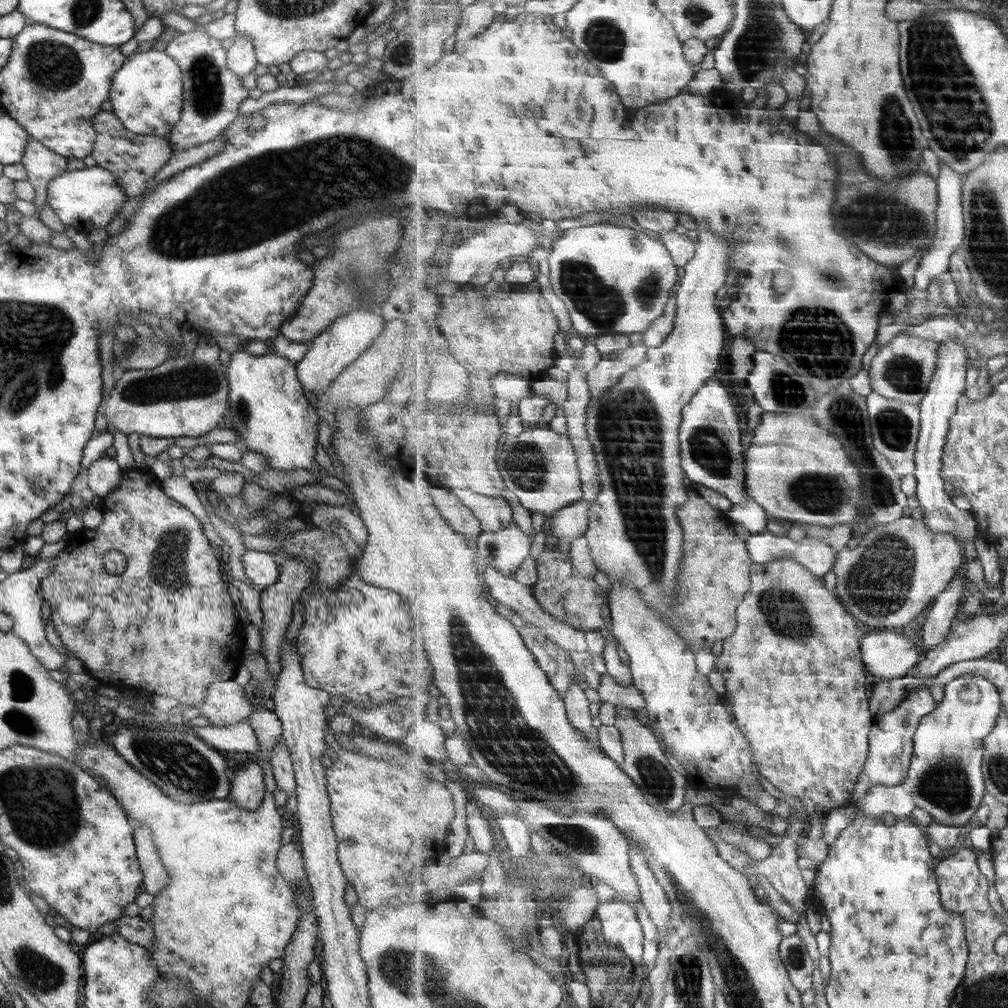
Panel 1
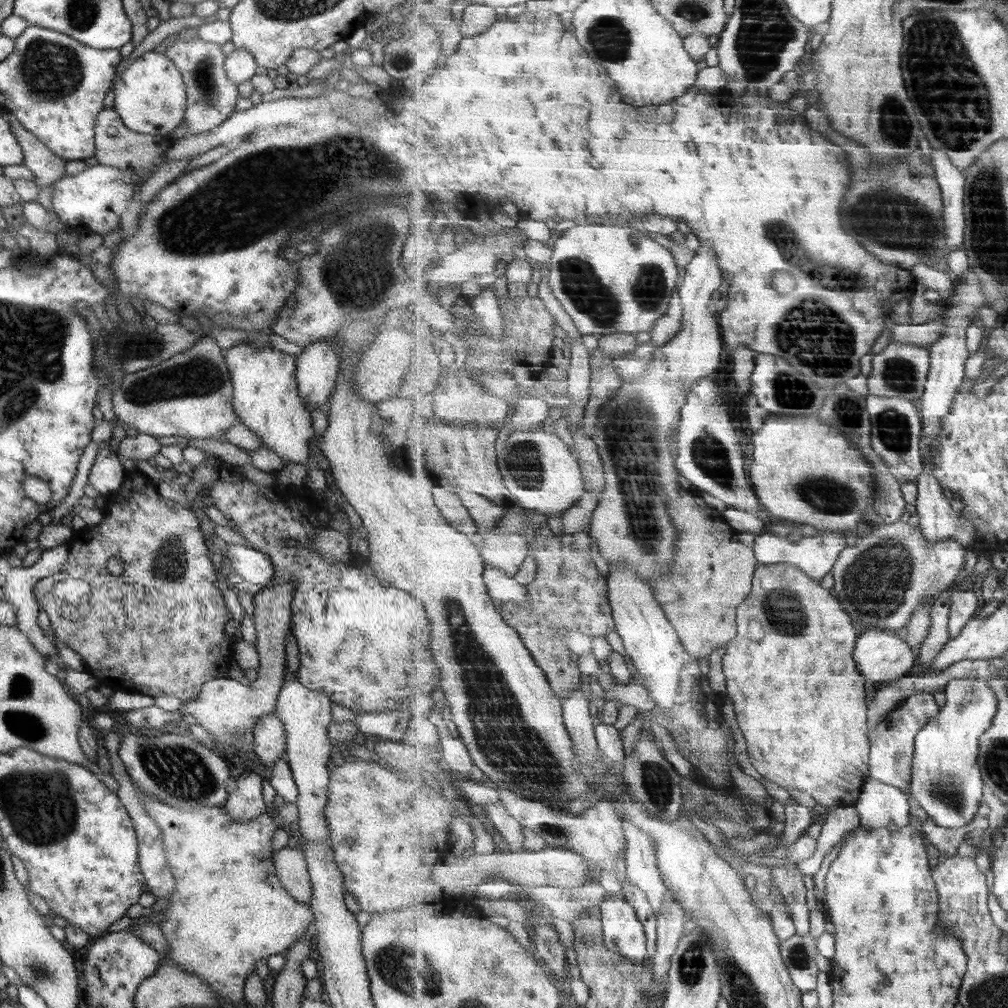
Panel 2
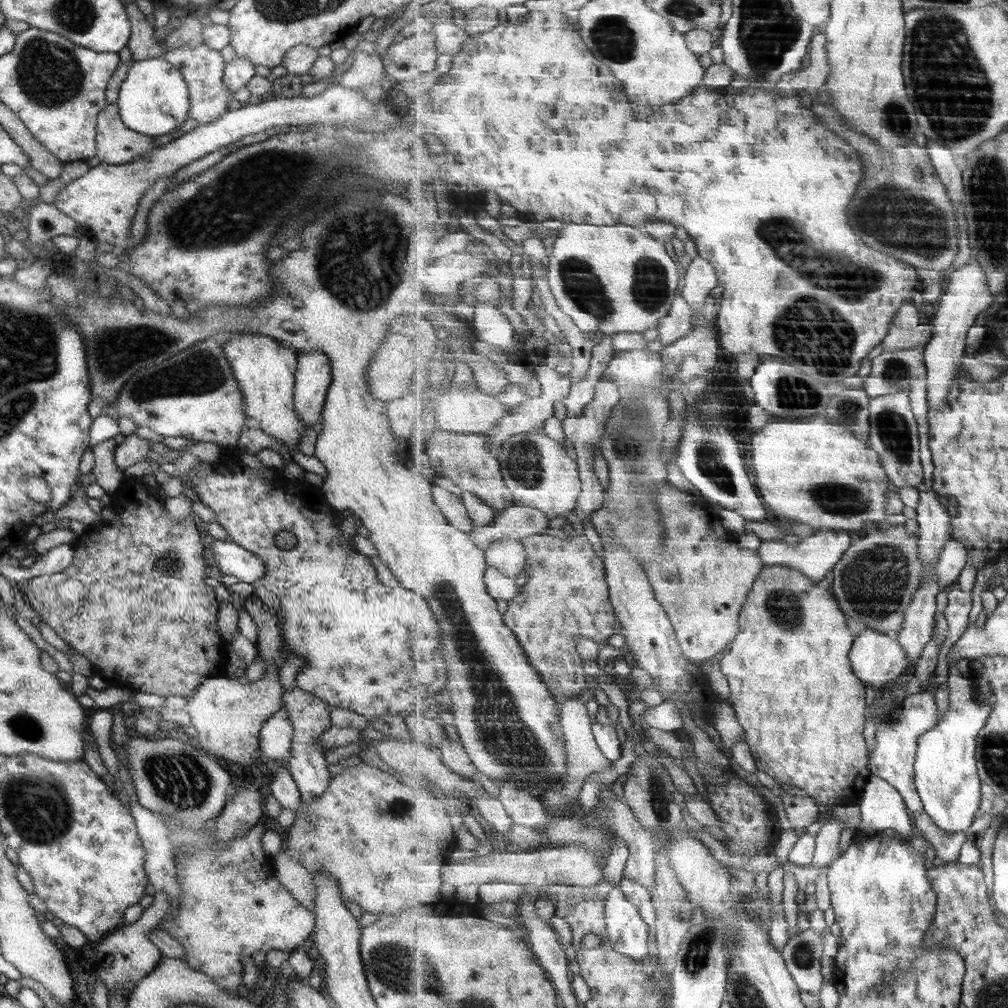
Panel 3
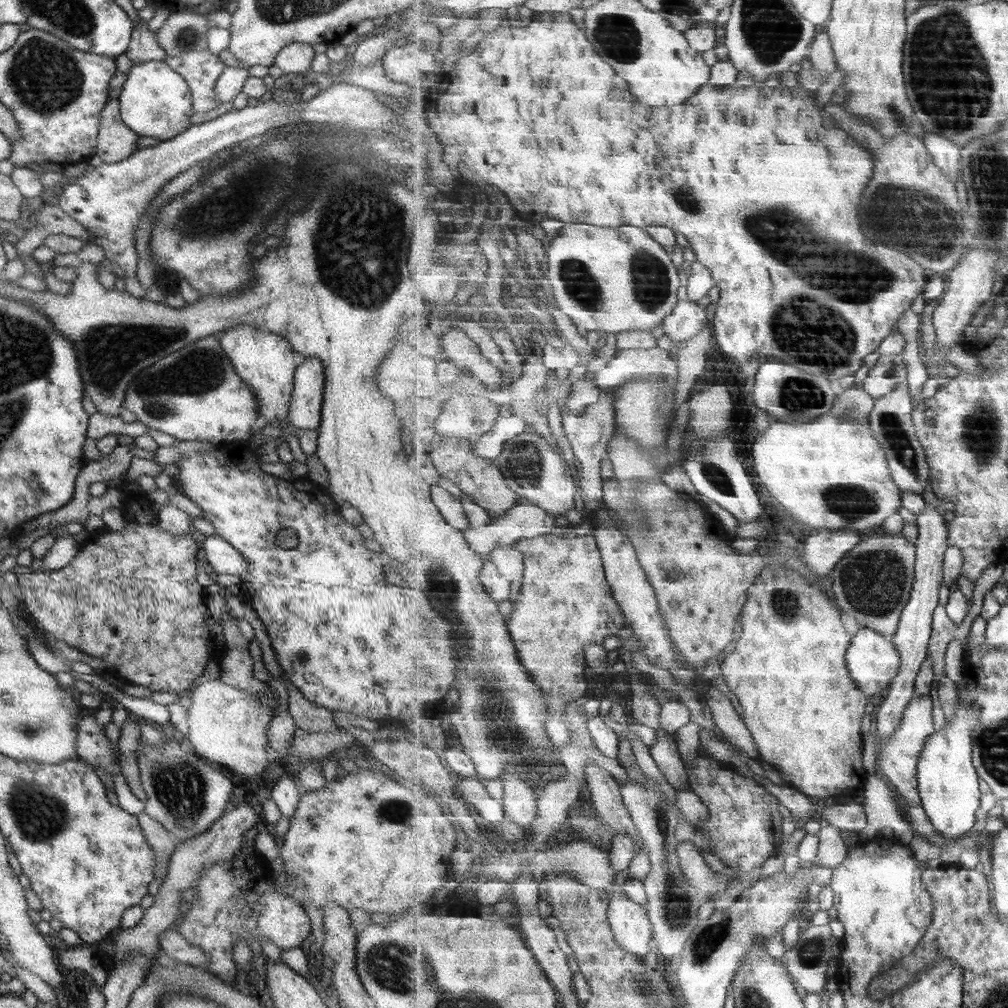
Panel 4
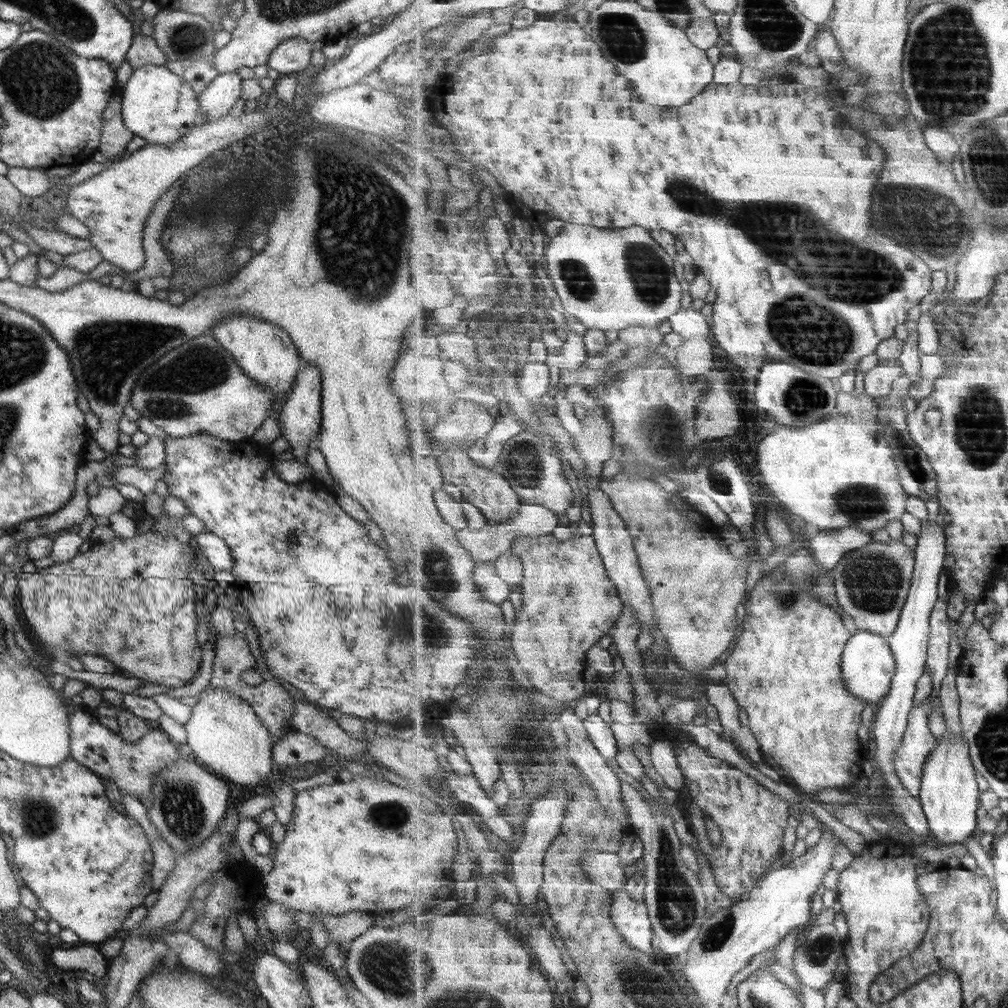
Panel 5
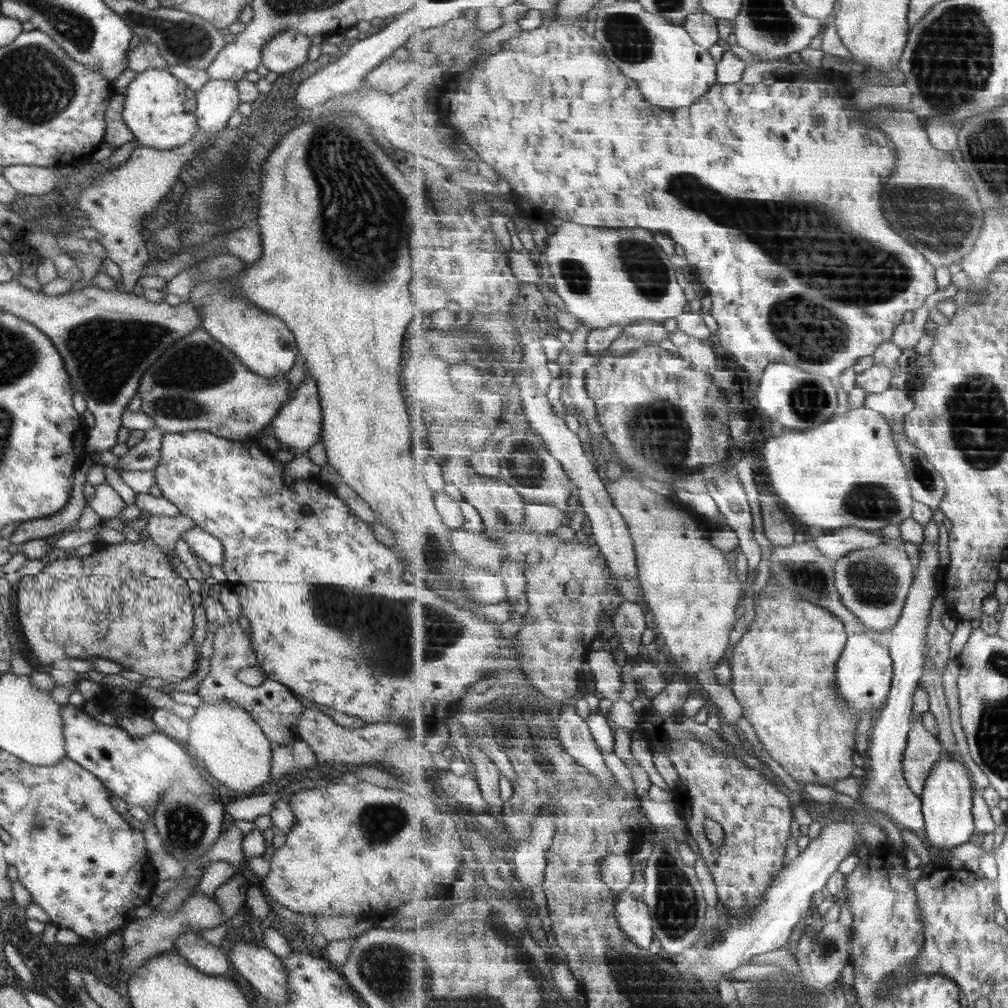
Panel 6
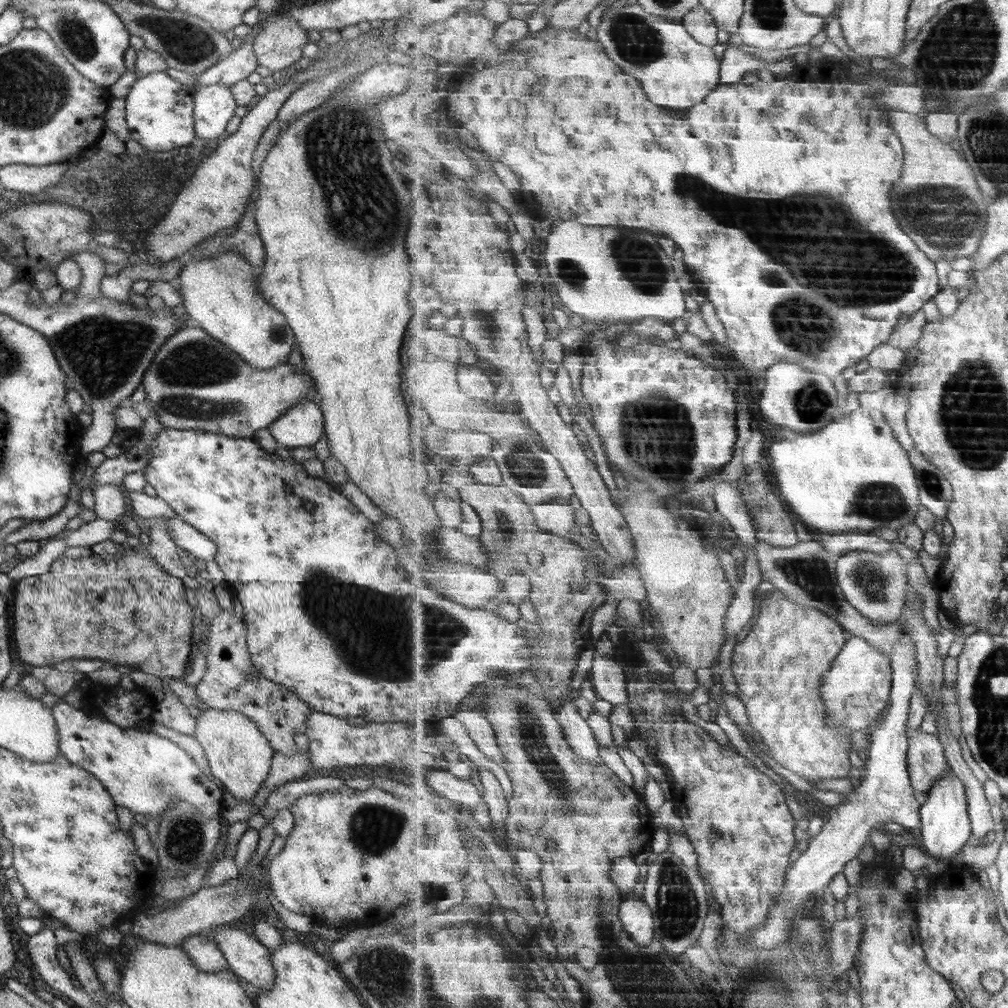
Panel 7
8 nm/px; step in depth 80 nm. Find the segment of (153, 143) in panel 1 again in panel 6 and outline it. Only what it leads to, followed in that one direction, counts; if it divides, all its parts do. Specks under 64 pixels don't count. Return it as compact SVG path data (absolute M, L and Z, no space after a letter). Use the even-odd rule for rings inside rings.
M117 93L112 96L104 112L103 143L110 144L114 149L134 139L132 132L125 126L122 119L123 105L124 95Z

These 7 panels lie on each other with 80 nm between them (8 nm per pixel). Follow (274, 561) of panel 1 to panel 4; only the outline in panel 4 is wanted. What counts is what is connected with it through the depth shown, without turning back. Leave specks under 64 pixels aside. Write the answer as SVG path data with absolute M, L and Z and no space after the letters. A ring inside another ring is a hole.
M220 535L206 536L200 546L207 553L212 576L228 574L239 577L247 572L247 563L243 557Z

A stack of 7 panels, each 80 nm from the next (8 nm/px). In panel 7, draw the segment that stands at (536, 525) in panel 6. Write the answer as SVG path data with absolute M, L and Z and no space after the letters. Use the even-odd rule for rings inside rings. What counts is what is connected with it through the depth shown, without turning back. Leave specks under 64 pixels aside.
M535 504L530 506L530 510L544 531L574 542L578 529L575 527L575 512L569 504Z

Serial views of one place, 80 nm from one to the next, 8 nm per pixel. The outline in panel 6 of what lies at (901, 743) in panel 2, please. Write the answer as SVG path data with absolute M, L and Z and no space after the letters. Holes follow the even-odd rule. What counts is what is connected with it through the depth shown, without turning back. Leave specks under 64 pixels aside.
M918 716L913 721L903 759L907 782L916 795L922 796L926 780L940 761L943 752L944 748L938 735L931 734L923 726L921 716Z

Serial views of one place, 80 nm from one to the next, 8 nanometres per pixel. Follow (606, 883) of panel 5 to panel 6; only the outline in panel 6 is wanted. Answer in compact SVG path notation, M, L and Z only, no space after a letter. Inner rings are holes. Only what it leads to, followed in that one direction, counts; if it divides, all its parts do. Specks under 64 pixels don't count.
M610 854L602 860L602 877L619 894L631 886L638 868L631 863L629 855Z

